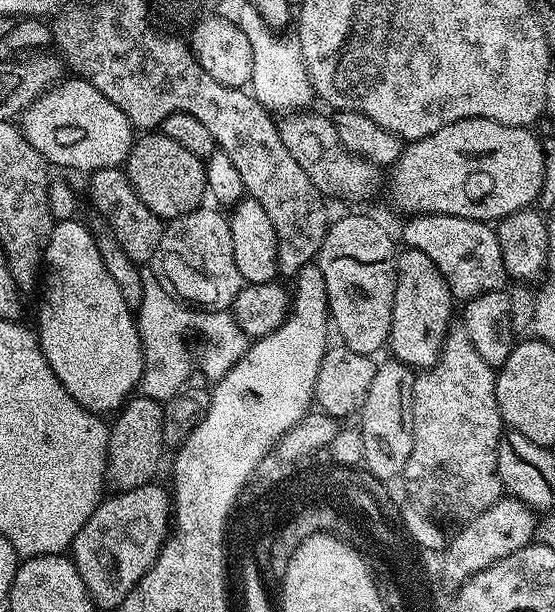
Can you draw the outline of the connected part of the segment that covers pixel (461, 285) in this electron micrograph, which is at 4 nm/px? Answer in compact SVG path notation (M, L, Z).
M412 215L405 222L402 239L406 243L403 244L411 251L426 254L436 264L455 300L469 301L507 286L498 232L489 222L451 215Z

